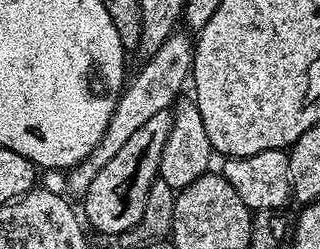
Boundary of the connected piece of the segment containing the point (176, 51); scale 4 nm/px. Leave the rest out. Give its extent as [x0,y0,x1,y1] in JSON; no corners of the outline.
[67,30,194,198]

